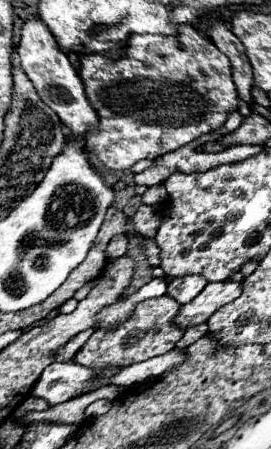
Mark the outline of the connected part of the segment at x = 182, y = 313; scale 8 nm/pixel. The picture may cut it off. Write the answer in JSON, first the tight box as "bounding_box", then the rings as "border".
{"bounding_box":[172,281,242,329],"border":[[[232,281],[208,283],[202,289],[202,293],[198,293],[190,303],[184,303],[178,309],[176,317],[172,319],[172,325],[180,327],[180,329],[188,329],[198,323],[206,323],[210,313],[214,313],[222,305],[234,301],[238,297],[238,293],[242,293],[240,283],[232,283]]]}

